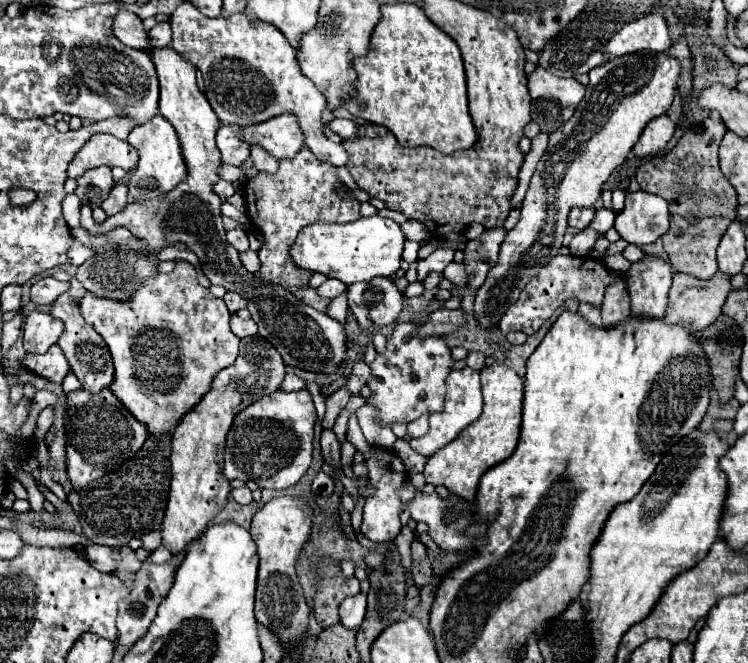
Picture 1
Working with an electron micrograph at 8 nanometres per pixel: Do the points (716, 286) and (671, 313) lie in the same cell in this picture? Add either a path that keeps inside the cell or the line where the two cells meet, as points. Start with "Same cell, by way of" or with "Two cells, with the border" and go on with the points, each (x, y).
Same cell, by way of (694, 303)

